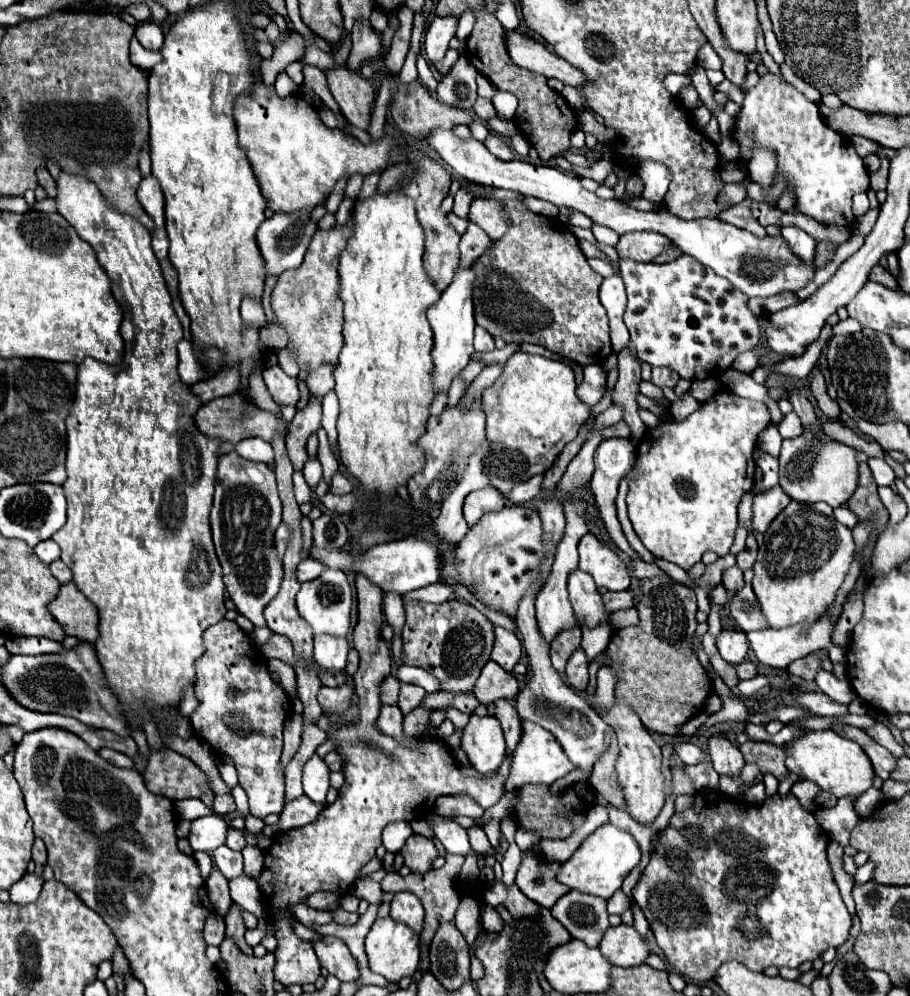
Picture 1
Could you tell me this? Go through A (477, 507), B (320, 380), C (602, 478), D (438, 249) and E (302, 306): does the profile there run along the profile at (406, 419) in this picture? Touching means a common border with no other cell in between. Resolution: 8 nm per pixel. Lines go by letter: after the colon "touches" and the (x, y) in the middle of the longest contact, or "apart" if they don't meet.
A: apart
B: touches (334, 378)
C: apart
D: touches (425, 237)
E: touches (339, 295)

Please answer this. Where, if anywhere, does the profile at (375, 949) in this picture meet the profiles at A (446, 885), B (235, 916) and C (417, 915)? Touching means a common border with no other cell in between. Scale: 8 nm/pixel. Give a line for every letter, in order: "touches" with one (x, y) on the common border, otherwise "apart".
A: touches (420, 940)
B: apart
C: touches (404, 923)

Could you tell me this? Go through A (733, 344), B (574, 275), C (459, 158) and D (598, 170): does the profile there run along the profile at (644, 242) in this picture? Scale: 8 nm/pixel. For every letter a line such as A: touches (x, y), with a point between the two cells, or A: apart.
A: touches (635, 260)
B: apart
C: touches (649, 231)
D: apart

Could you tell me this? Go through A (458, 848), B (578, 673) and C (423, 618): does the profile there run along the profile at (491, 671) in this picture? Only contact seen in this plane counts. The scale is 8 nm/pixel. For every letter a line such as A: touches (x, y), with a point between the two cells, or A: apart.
A: apart
B: apart
C: touches (480, 674)

